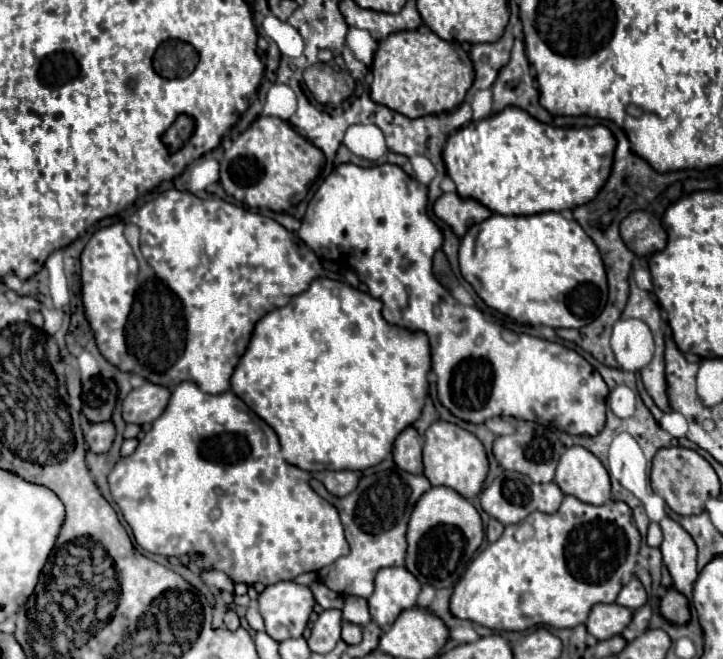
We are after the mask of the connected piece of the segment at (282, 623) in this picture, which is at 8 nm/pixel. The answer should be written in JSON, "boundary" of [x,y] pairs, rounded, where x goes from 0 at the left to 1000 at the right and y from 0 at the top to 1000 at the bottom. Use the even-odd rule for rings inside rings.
{"boundary":[[[408,882],[372,888],[358,903],[358,930],[367,939],[367,961],[383,973],[416,967],[436,915],[425,888]]]}

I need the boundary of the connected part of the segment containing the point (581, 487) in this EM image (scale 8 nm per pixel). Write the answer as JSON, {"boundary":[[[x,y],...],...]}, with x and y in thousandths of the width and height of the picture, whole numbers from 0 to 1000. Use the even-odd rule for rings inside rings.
{"boundary":[[[801,675],[781,681],[781,687],[776,690],[770,718],[768,718],[768,733],[781,751],[793,751],[806,763],[834,766],[837,760],[845,757],[845,730],[842,730],[840,712],[826,693],[820,693],[820,687],[815,687],[809,678],[801,678]]]}

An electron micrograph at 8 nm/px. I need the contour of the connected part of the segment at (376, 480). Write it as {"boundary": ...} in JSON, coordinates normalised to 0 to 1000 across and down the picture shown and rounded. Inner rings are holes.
{"boundary":[[[544,709],[538,715],[499,724],[494,742],[477,754],[458,751],[438,727],[430,727],[430,739],[466,769],[477,800],[477,815],[485,827],[485,839],[480,845],[472,845],[441,866],[441,882],[469,903],[494,903],[505,909],[513,906],[521,866],[530,860],[557,857],[560,851],[563,794],[574,763],[596,739],[593,727],[588,721],[571,721]]]}

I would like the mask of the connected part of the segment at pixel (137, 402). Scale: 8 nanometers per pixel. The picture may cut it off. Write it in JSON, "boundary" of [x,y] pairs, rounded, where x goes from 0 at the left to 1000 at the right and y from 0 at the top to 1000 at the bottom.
{"boundary":[[[201,578],[192,590],[181,590],[181,596],[170,605],[170,636],[176,642],[212,642],[231,618],[237,593],[225,584],[214,584]]]}

